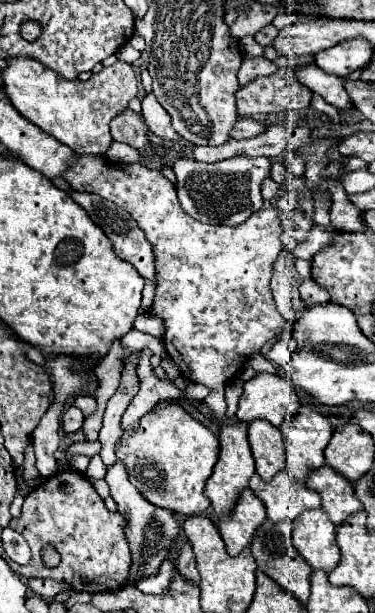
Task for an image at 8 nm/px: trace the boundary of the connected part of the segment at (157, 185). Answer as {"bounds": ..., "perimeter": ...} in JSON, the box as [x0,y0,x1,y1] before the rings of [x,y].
{"bounds":[62,154,284,418],"perimeter":[[[78,154],[76,164],[72,164],[62,178],[72,186],[72,190],[94,192],[122,210],[126,210],[146,234],[154,248],[154,264],[156,264],[156,296],[150,306],[150,312],[158,314],[164,320],[166,334],[164,346],[168,356],[180,368],[184,376],[194,380],[196,384],[204,384],[212,390],[206,398],[214,418],[226,416],[226,400],[224,400],[224,386],[238,374],[241,365],[245,364],[248,356],[258,352],[266,340],[276,336],[284,324],[276,302],[270,292],[270,276],[272,264],[276,262],[282,242],[280,232],[282,224],[278,212],[272,210],[258,210],[246,222],[238,226],[210,226],[194,220],[186,212],[182,212],[176,188],[170,180],[166,180],[160,170],[150,170],[144,164],[118,164],[110,162],[104,156],[86,156]]]}

